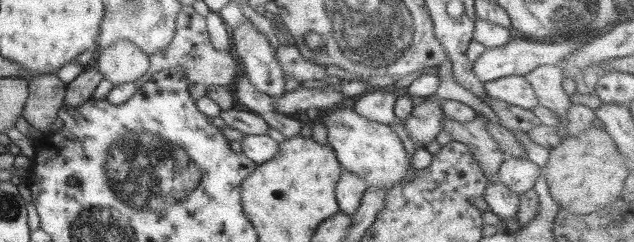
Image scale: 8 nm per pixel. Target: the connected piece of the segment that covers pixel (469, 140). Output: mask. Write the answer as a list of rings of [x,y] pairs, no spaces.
[[[478,113],[472,121],[464,124],[442,114],[441,118],[444,131],[447,131],[454,141],[465,143],[470,147],[478,160],[482,173],[488,179],[498,174],[507,156],[485,128],[483,115]]]

